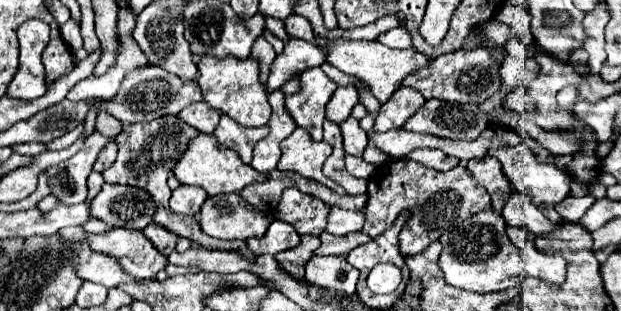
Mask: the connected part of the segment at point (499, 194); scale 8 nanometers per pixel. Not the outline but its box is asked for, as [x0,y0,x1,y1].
[468,155,512,213]

